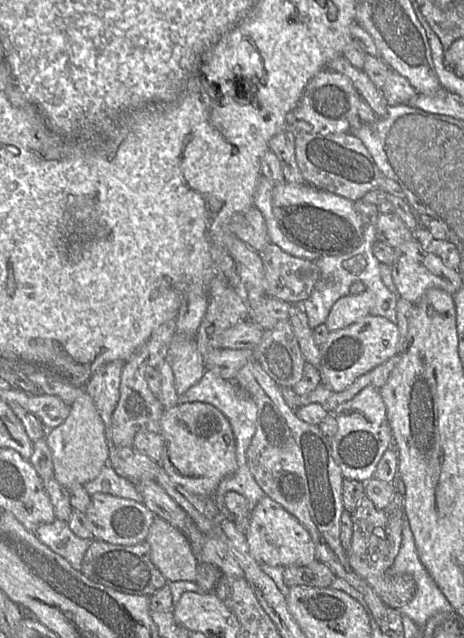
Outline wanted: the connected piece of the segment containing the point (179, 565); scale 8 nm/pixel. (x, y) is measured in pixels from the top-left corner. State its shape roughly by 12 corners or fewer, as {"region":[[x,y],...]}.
{"region":[[154,518],[145,542],[168,582],[195,582],[181,531]]}

